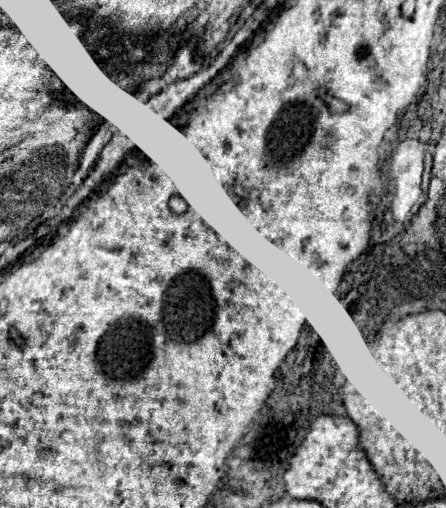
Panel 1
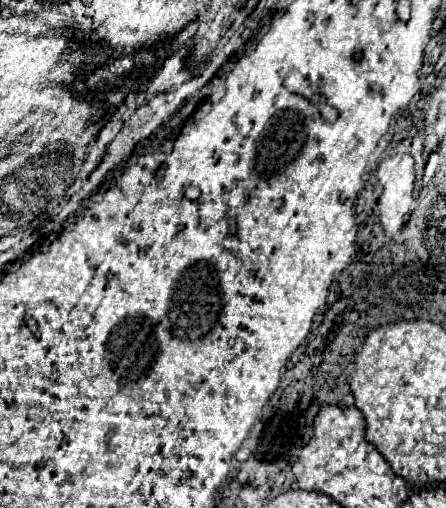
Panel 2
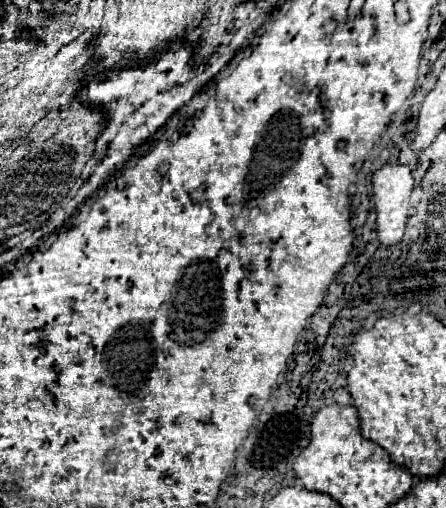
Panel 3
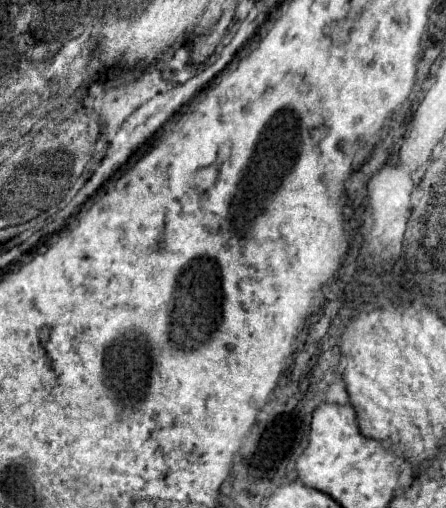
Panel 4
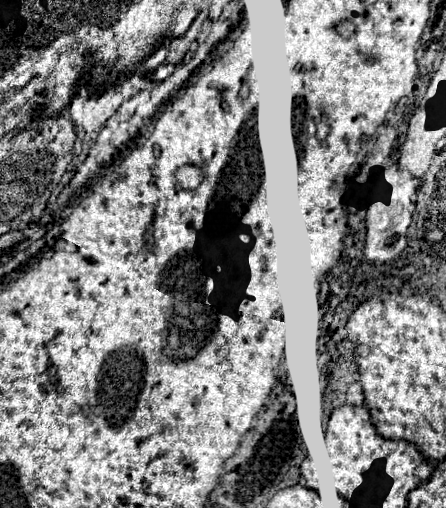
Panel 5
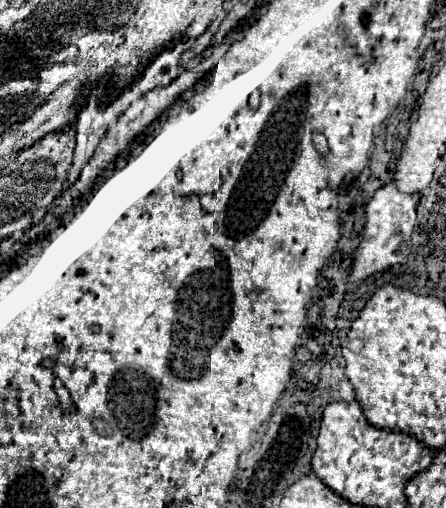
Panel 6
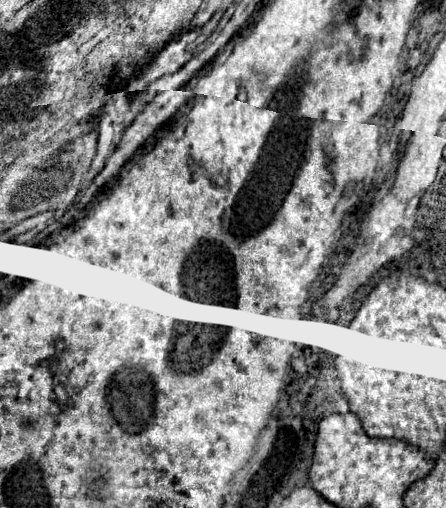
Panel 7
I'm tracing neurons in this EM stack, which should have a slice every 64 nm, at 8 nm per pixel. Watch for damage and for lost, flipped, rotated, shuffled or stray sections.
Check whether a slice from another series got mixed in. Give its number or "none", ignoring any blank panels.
none

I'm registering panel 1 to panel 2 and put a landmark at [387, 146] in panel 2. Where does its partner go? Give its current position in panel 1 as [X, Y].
[394, 140]

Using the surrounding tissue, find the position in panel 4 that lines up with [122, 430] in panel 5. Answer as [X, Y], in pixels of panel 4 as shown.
[135, 423]

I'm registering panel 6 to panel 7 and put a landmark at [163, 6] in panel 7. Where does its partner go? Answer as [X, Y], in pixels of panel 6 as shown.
[155, 16]

